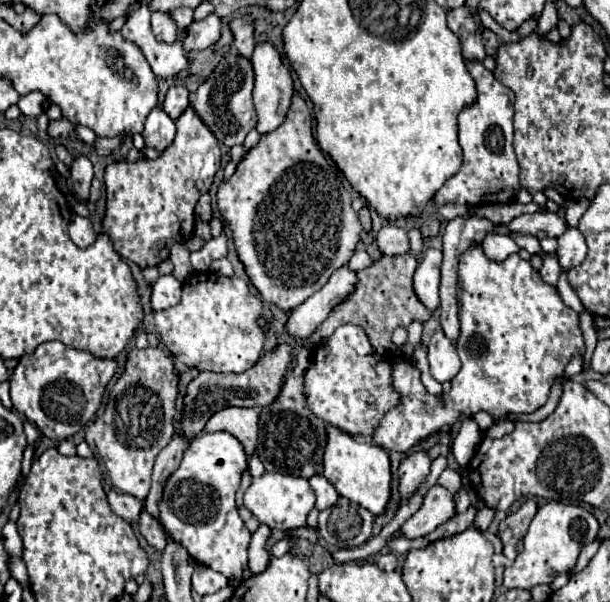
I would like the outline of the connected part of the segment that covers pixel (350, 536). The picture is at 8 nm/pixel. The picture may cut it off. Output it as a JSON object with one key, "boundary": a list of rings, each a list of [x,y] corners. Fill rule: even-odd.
{"boundary":[[[339,497],[333,507],[321,511],[321,537],[335,547],[353,549],[363,545],[373,531],[373,515],[365,507]]]}

